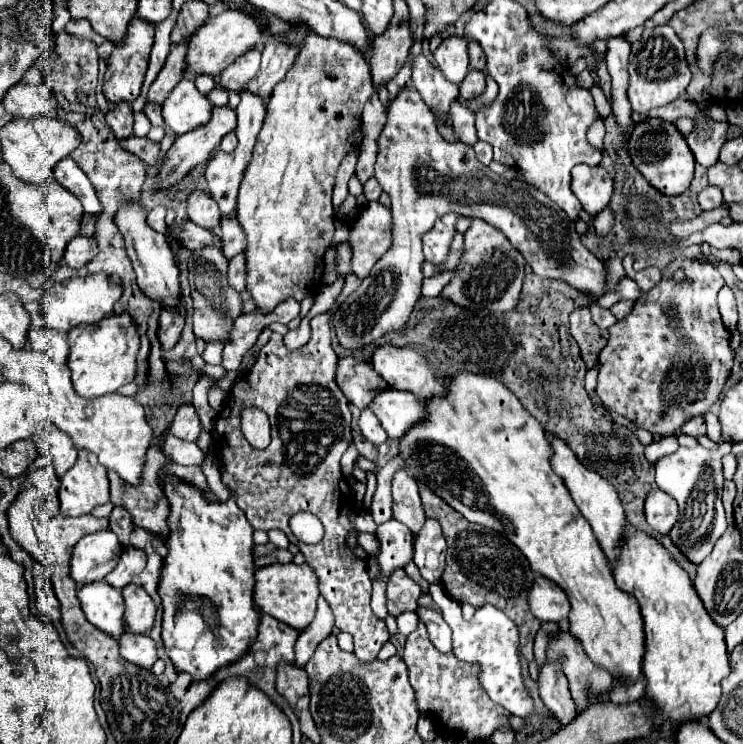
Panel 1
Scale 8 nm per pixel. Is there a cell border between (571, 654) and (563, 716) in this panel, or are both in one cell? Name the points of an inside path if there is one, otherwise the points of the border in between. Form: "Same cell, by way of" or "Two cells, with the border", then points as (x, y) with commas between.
Two cells, with the border (546, 662), (561, 661), (562, 672), (565, 679), (568, 679), (570, 692), (579, 713)

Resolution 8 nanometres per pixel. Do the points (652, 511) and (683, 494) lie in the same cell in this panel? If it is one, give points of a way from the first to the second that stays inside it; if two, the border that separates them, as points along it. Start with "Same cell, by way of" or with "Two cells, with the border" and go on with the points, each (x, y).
Two cells, with the border (657, 489), (669, 494), (676, 500), (679, 506), (678, 521), (667, 534)

